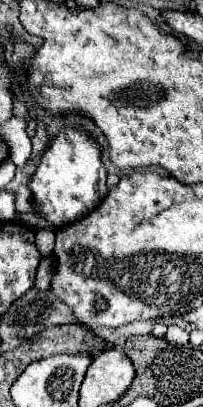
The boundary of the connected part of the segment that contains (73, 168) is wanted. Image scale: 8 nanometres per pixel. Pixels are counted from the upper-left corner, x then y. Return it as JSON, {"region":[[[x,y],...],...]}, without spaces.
{"region":[[[63,129],[53,141],[51,147],[43,153],[35,173],[29,179],[29,191],[33,193],[35,213],[43,217],[53,227],[63,227],[83,219],[101,205],[107,197],[107,173],[101,163],[101,151],[87,133],[75,129]]]}

